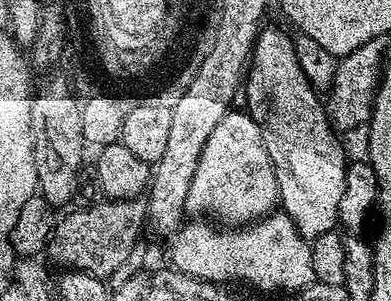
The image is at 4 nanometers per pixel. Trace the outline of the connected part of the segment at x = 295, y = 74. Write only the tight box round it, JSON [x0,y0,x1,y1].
[244,27,348,241]

